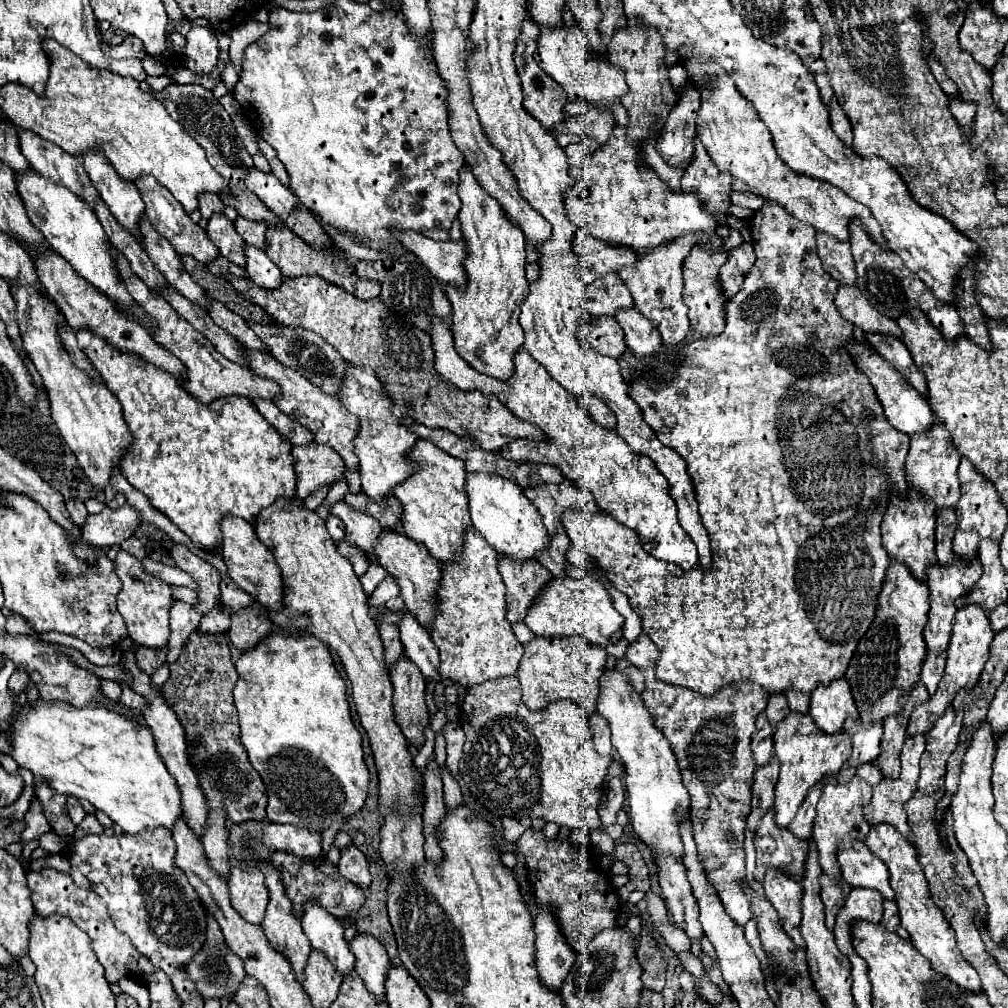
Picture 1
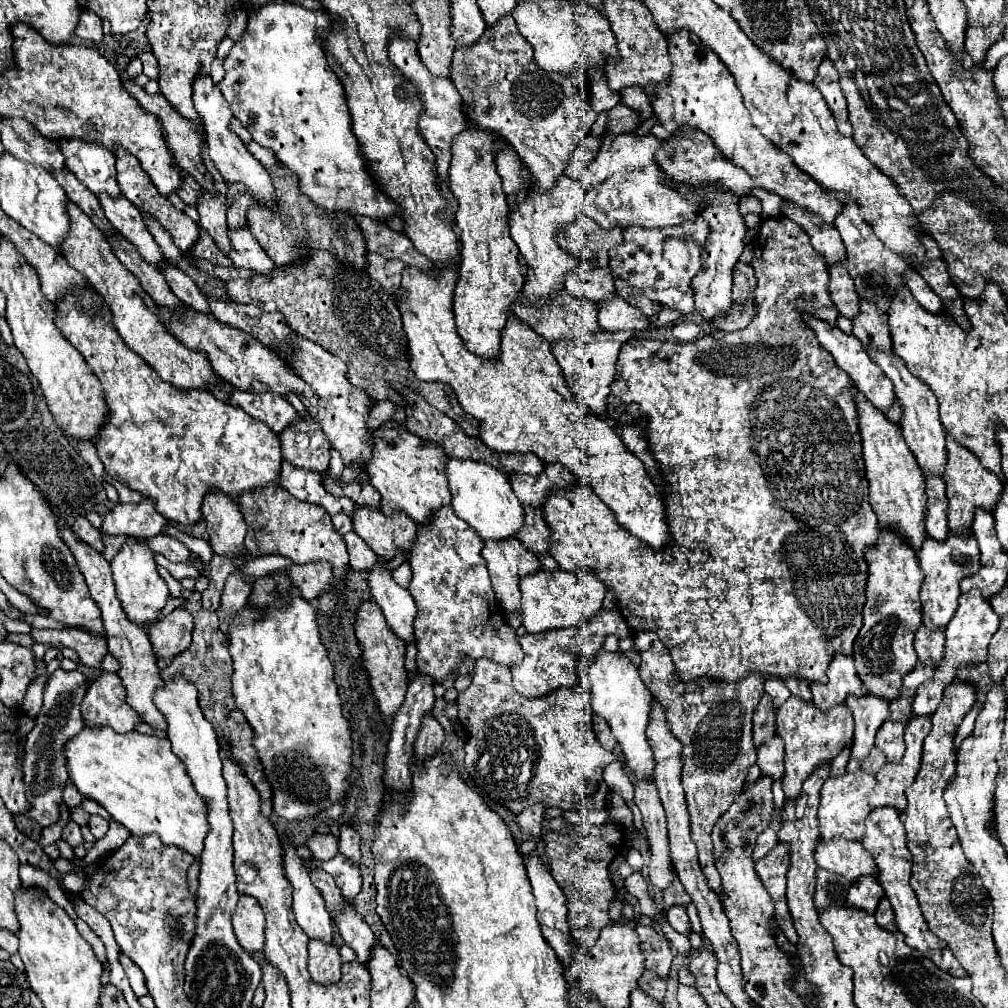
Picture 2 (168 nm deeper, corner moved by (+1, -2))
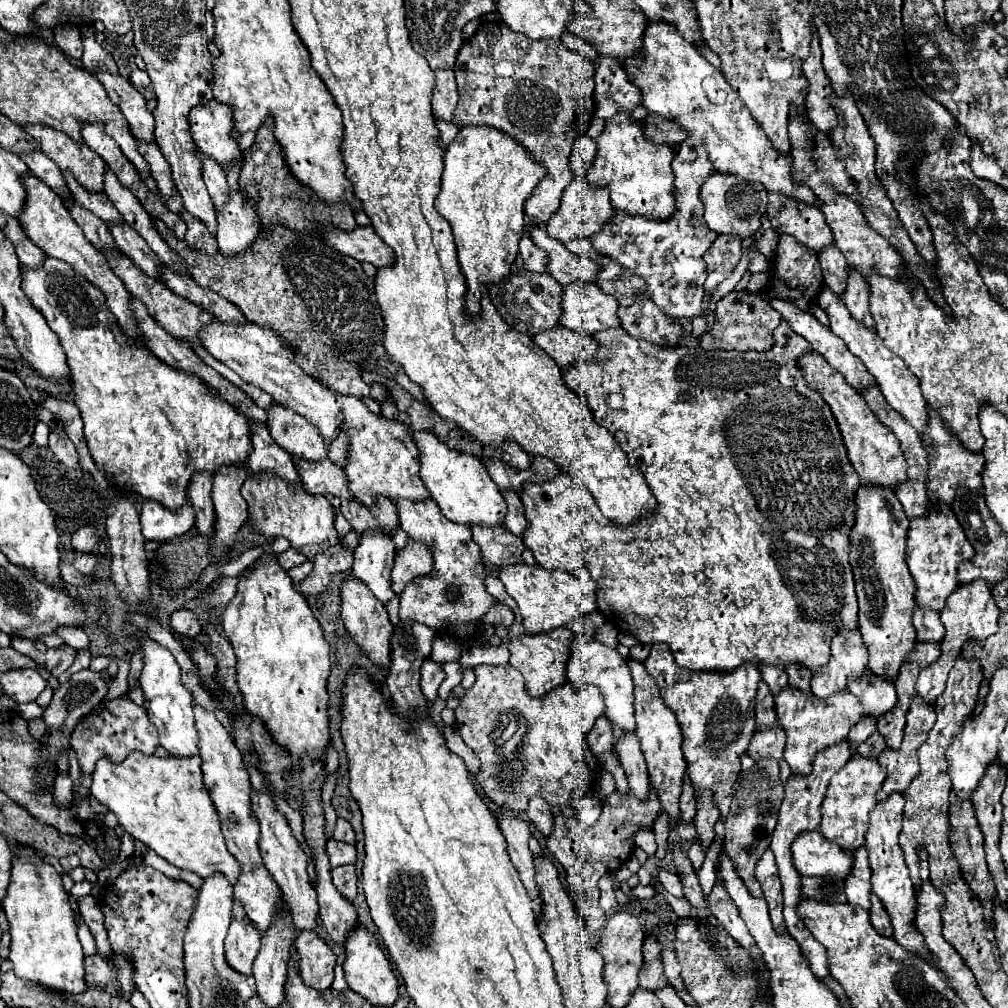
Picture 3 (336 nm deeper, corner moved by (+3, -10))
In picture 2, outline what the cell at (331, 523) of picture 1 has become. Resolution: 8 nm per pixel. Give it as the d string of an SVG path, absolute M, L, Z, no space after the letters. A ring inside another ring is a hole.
M336 514L336 516L332 516L332 522L334 522L334 528L338 530L338 534L342 534L342 536L352 530L352 518L350 516Z

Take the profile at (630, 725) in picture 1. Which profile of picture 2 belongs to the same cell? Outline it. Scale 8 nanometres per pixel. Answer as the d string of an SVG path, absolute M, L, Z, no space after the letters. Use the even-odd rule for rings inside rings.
M604 648L598 650L594 658L588 660L588 682L592 688L592 708L594 714L602 716L610 728L622 752L626 756L628 768L634 776L650 776L654 774L654 756L648 744L646 726L650 720L650 692L638 676L638 668L626 658L622 650L608 652Z

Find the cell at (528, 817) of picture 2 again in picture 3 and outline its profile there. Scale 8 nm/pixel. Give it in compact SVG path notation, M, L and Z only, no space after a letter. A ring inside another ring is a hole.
M534 796L532 800L530 800L530 806L528 806L528 810L526 810L526 814L528 814L528 818L530 818L530 822L544 834L544 836L548 836L550 834L550 830L552 830L552 820L550 820L550 806L548 806L548 802L544 800L544 798L540 798L540 796Z

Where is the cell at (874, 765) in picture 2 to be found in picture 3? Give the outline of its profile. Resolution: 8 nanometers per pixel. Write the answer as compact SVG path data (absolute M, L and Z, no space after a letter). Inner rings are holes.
M874 732L866 742L862 742L862 744L858 746L858 752L860 752L862 756L866 756L866 758L874 758L874 760L876 760L884 750L886 750L884 738L882 738L878 732Z

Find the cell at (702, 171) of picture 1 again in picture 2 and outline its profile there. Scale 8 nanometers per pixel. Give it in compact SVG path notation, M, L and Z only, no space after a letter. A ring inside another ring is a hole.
M708 186L708 208L702 210L702 216L710 222L710 236L704 244L702 252L702 270L692 280L696 310L704 320L712 320L720 312L730 310L732 300L732 268L738 262L742 250L744 250L744 236L746 236L746 224L740 218L736 198L732 194L726 194L718 186Z

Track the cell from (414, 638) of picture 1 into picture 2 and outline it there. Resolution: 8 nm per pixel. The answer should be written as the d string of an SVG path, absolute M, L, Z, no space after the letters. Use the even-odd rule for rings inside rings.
M382 556L376 558L374 568L368 570L368 588L376 604L382 608L388 626L404 640L414 642L414 616L416 616L416 604L410 592L402 586L398 586L392 580L392 570L386 568L388 560L382 560Z

